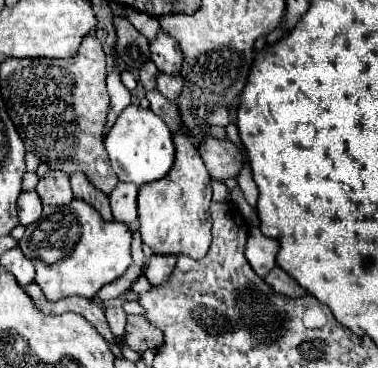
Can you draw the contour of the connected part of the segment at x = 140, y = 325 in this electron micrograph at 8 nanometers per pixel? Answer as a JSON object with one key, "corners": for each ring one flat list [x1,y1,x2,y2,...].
{"corners":[[127,315,125,343,135,351,143,351,143,349,149,349,149,347,159,347,163,343,163,333,155,325,151,325,145,317]]}

